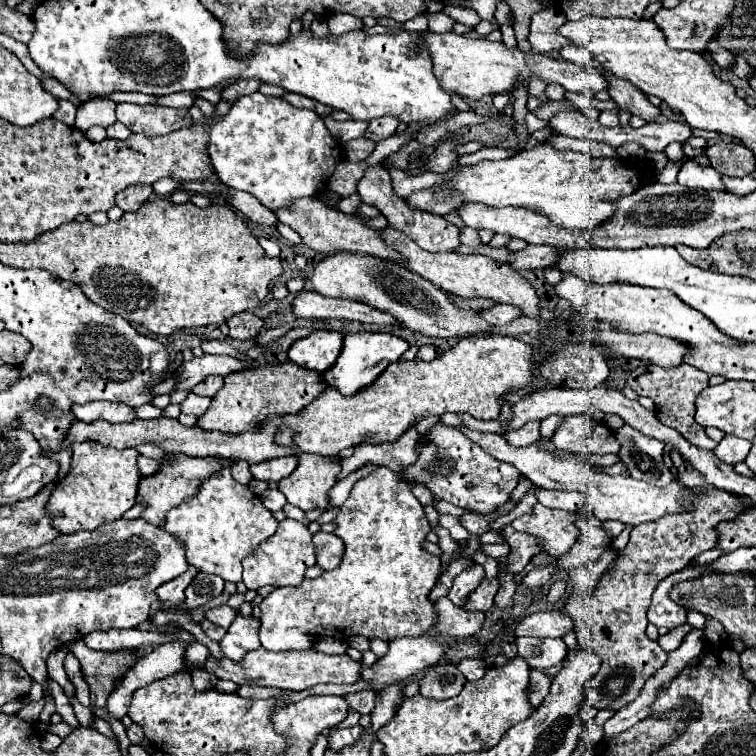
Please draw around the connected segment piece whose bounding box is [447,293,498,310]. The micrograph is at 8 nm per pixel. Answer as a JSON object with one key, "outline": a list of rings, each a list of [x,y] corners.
{"outline":[[[447,293],[454,299],[454,303],[460,307],[460,309],[487,309],[497,305],[498,303],[485,299],[485,298],[473,298],[473,299],[462,299],[461,297],[454,296]]]}

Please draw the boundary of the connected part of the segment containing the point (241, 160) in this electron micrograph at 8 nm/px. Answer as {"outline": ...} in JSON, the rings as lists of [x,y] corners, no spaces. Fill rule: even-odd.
{"outline":[[[256,91],[252,95],[240,97],[232,105],[228,115],[220,119],[206,117],[198,107],[190,107],[190,115],[194,121],[204,123],[210,129],[208,153],[210,153],[218,179],[232,189],[252,193],[268,209],[286,207],[292,199],[308,197],[308,195],[316,197],[318,193],[326,191],[334,169],[342,161],[342,147],[332,137],[332,133],[326,129],[320,115],[314,113],[312,109],[296,109],[280,97],[268,97]]]}

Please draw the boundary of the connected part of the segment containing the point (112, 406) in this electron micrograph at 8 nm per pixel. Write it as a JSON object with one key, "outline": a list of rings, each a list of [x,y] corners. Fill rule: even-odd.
{"outline":[[[92,401],[84,405],[74,405],[72,413],[76,419],[92,423],[92,421],[108,421],[108,423],[128,423],[136,419],[134,409],[130,409],[126,403],[108,403],[108,401]]]}

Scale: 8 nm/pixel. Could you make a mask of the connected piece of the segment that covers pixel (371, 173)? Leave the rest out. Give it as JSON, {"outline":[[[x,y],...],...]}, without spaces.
{"outline":[[[380,163],[366,167],[364,177],[358,181],[358,195],[362,197],[364,203],[378,207],[394,229],[406,233],[414,243],[418,243],[418,247],[422,247],[422,249],[426,249],[430,253],[454,253],[462,245],[460,243],[460,229],[458,227],[448,223],[444,217],[430,215],[428,211],[420,211],[420,209],[410,209],[404,203],[402,197],[394,195],[390,175],[388,175],[388,171]]]}

